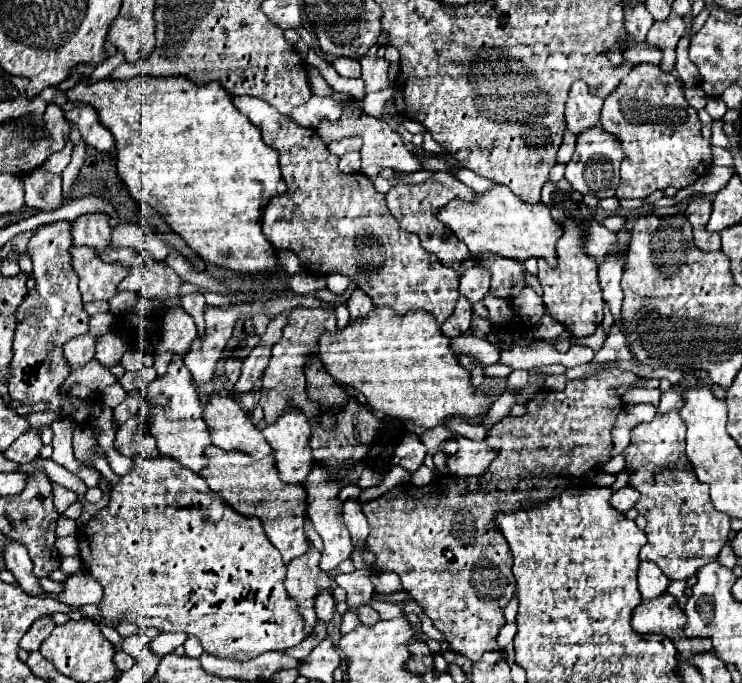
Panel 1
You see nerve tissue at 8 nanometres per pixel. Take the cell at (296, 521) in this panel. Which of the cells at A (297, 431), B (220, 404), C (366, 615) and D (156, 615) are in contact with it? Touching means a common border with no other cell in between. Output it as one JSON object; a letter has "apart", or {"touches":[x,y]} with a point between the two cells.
{"A":{"touches":[278,472]},"B":{"touches":[241,450]},"C":"apart","D":{"touches":[245,515]}}

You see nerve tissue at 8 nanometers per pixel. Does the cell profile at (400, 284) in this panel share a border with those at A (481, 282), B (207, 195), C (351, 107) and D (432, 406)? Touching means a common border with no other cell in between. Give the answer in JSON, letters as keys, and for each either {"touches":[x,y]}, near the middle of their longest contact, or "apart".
{"A":{"touches":[458,286]},"B":{"touches":[279,168]},"C":{"touches":[320,137]},"D":{"touches":[409,310]}}

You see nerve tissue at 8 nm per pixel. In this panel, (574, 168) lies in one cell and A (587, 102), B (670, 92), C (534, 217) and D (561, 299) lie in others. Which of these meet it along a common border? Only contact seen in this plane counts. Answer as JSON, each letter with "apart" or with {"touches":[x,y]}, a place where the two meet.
{"A":{"touches":[587,128]},"B":{"touches":[623,153]},"C":"apart","D":{"touches":[577,191]}}

